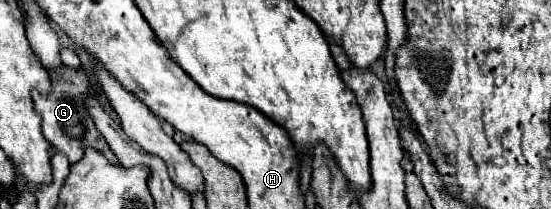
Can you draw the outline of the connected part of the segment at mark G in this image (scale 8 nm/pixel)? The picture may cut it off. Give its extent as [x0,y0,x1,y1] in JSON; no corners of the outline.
[32,66,96,162]

